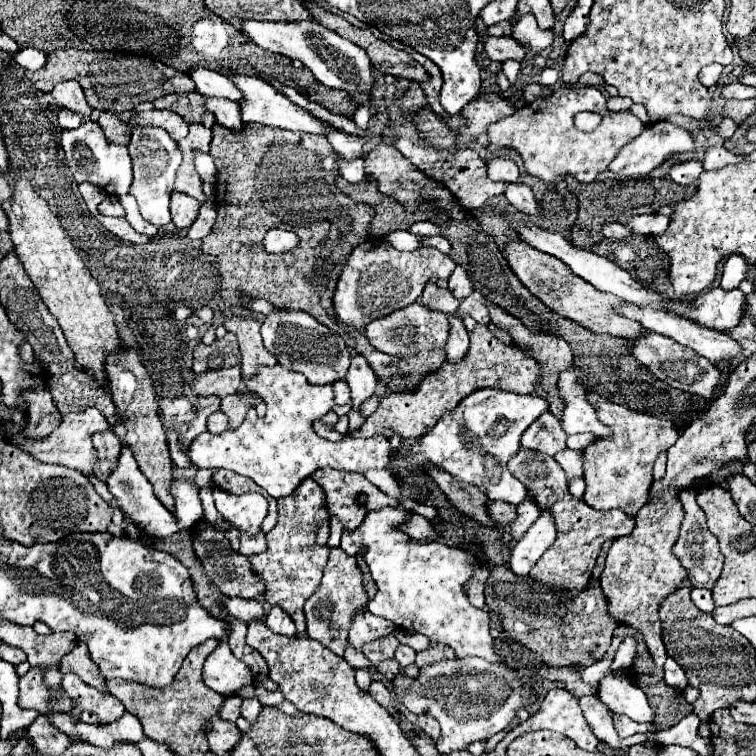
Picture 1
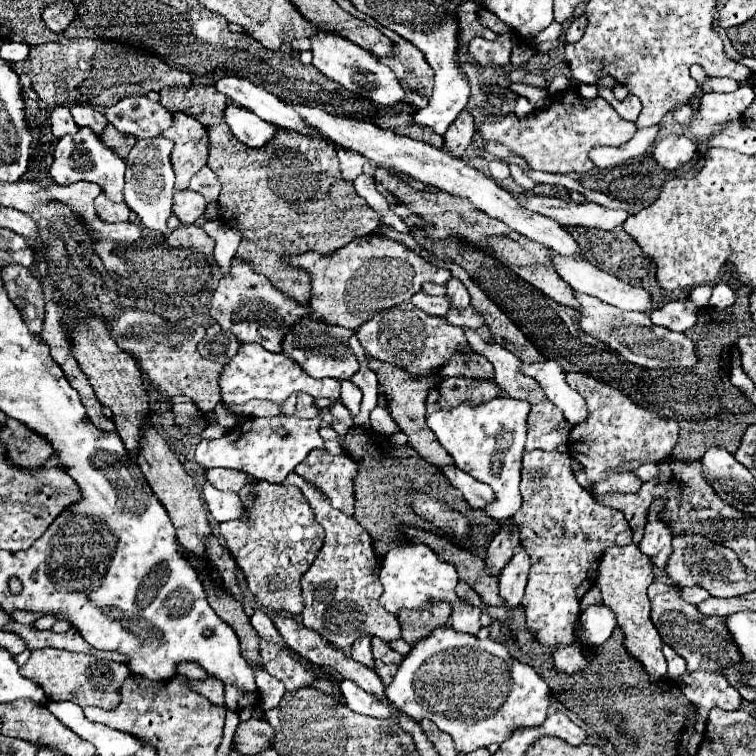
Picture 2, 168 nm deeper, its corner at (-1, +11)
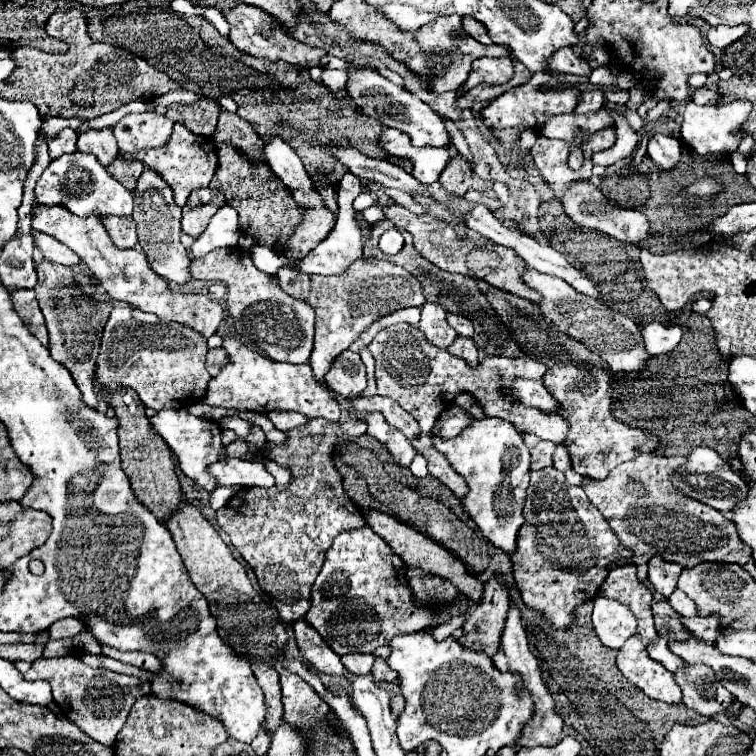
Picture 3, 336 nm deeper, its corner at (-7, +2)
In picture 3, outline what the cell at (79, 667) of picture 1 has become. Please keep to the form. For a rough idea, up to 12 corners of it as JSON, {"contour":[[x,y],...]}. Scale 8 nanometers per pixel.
{"contour":[[76,657],[38,659],[62,713],[112,745],[150,683]]}

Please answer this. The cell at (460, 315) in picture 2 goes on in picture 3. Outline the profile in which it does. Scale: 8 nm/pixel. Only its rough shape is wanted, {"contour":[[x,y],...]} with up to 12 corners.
{"contour":[[456,337],[448,347],[454,357],[478,363],[474,339]]}

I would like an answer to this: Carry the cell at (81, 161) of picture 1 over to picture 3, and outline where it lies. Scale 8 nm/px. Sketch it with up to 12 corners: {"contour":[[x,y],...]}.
{"contour":[[92,157],[54,159],[38,205],[78,217],[132,215],[132,193]]}

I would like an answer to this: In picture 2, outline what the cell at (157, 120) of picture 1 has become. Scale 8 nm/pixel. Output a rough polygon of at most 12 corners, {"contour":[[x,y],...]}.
{"contour":[[148,96],[124,98],[104,116],[136,138],[158,136],[174,114]]}

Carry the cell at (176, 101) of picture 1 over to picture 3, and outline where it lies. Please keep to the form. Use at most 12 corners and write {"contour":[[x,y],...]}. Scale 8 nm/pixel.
{"contour":[[202,99],[194,105],[174,103],[172,121],[188,131],[210,137],[220,107]]}

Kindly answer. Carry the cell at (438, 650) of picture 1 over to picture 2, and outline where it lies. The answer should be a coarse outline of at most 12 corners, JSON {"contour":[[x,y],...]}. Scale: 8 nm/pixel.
{"contour":[[450,606],[398,614],[402,638],[414,646],[434,628],[448,626]]}

